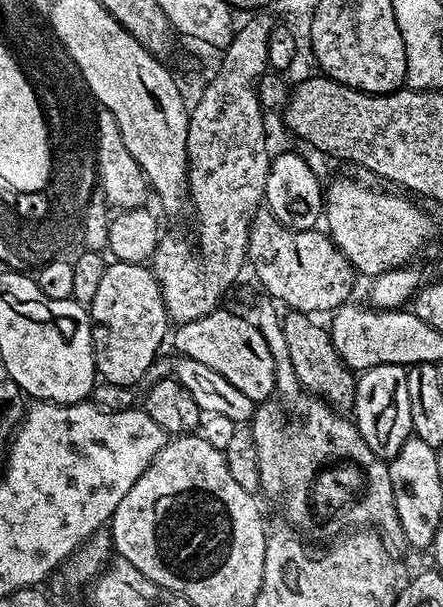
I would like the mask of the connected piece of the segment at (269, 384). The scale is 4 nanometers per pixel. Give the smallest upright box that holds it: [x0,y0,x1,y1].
[174,309,276,405]

